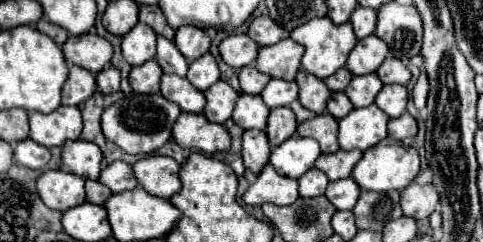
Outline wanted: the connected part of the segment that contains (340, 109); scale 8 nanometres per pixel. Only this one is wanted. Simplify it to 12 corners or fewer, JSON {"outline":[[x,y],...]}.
{"outline":[[333,92],[327,100],[331,116],[341,120],[353,110],[343,92]]}

